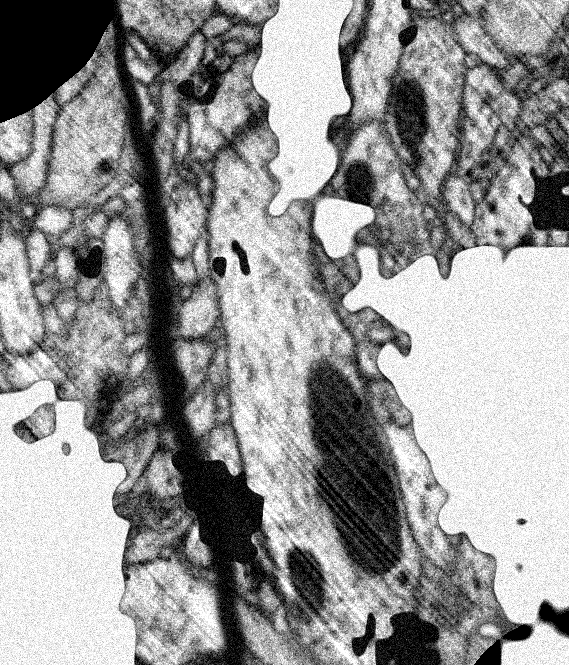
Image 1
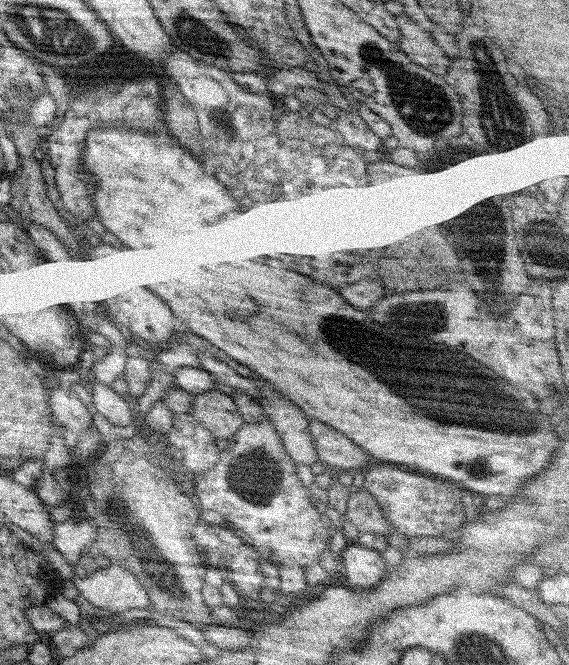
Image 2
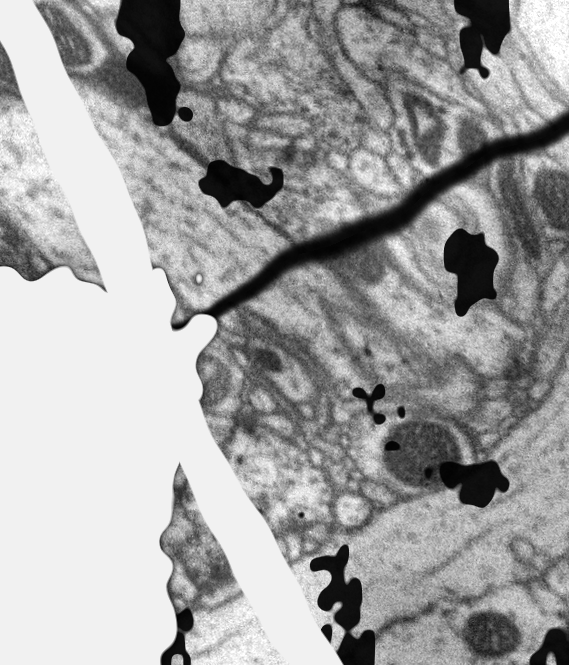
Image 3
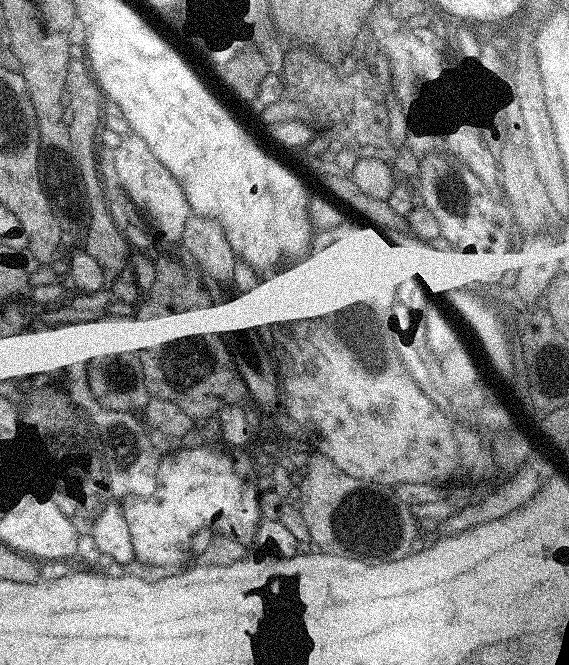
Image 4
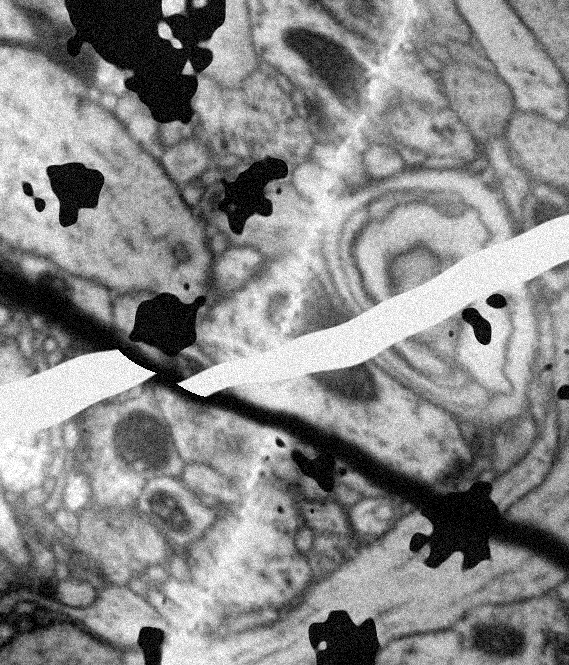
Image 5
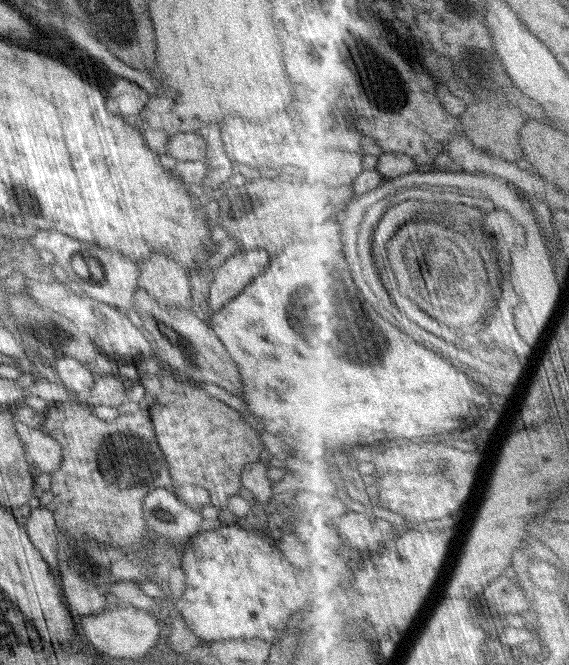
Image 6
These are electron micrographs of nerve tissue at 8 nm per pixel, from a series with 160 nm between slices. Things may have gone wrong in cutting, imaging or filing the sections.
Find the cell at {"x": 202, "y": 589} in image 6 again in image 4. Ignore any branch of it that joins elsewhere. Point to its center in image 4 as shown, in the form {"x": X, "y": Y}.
{"x": 194, "y": 490}

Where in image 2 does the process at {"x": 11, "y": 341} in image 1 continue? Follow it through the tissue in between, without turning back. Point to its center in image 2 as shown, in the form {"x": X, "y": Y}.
{"x": 23, "y": 509}

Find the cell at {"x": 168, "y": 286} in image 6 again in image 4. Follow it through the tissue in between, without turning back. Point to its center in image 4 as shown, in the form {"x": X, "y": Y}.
{"x": 204, "y": 236}

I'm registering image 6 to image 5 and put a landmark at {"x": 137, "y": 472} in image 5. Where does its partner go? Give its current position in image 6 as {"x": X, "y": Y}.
{"x": 133, "y": 483}

